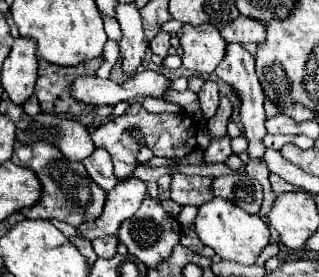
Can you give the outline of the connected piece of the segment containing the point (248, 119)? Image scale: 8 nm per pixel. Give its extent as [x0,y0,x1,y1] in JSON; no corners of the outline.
[215,42,267,160]

